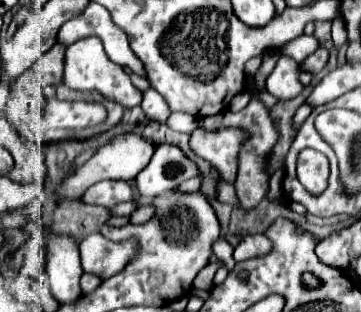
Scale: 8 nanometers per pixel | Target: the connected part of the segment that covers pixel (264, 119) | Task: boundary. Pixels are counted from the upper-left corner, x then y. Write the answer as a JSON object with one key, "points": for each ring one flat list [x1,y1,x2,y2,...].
{"points":[[270,52,270,54,264,54,262,56,264,62,260,66,260,70,254,74,254,90,252,90,252,96,250,96,250,102,244,110,240,112,231,112,227,110,220,112,214,116,208,116,204,120,200,120,198,124,206,130,218,130,222,126,240,126,240,128,246,128,252,136,250,140,242,146,242,152,240,152,240,168,238,168,238,180,236,180,236,194,238,194,238,200,240,200,240,206,250,210,254,206,260,204,260,200,266,196,266,192,270,190,270,174,268,174,268,164,270,164,270,154,272,154,272,148,278,140,278,132,274,130,274,124,272,124,272,118,270,118,270,110,264,106,264,102,256,96,260,92,266,90,264,86,264,78,268,78,268,72,274,70,278,58,280,58,280,52]]}

